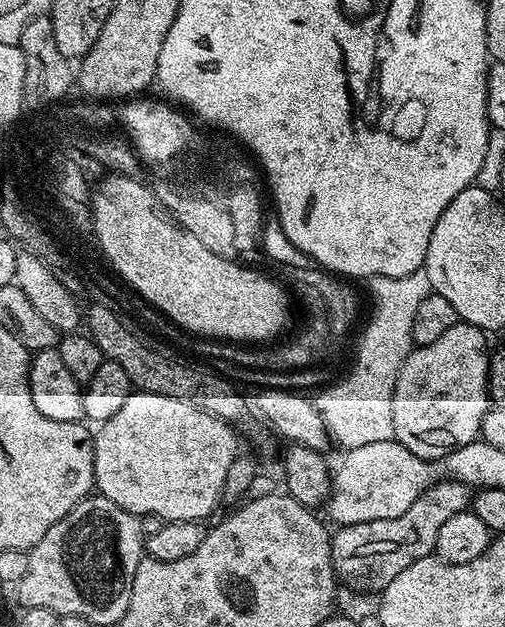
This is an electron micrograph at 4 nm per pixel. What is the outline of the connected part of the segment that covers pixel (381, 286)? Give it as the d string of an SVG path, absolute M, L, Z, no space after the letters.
M423 268L409 272L409 276L377 276L369 279L371 286L371 315L359 334L359 343L355 346L355 363L344 378L336 380L332 386L327 386L319 395L314 395L313 401L317 412L321 412L321 420L325 420L327 434L337 447L343 446L344 451L361 448L365 444L379 444L381 440L394 439L393 428L393 396L397 384L398 373L402 364L411 354L413 343L413 315L421 300L425 300L433 292L429 276Z

